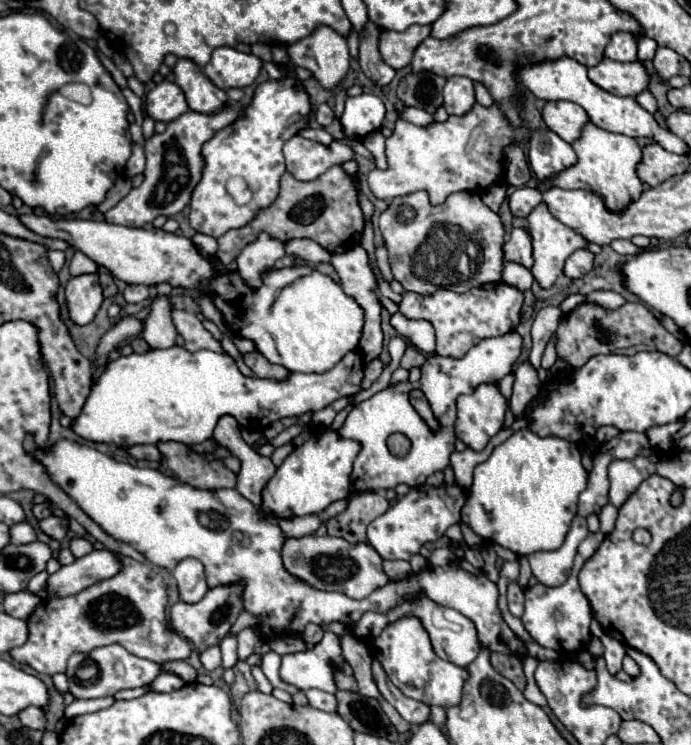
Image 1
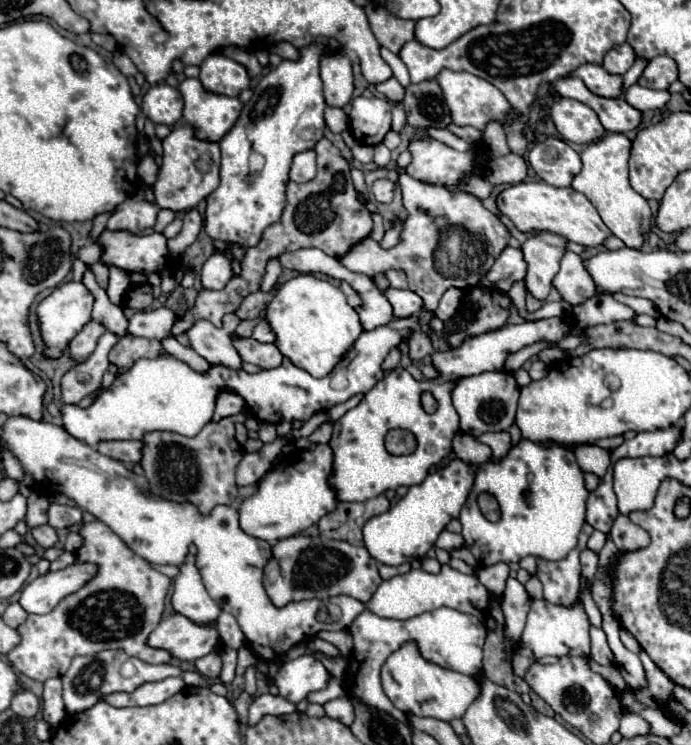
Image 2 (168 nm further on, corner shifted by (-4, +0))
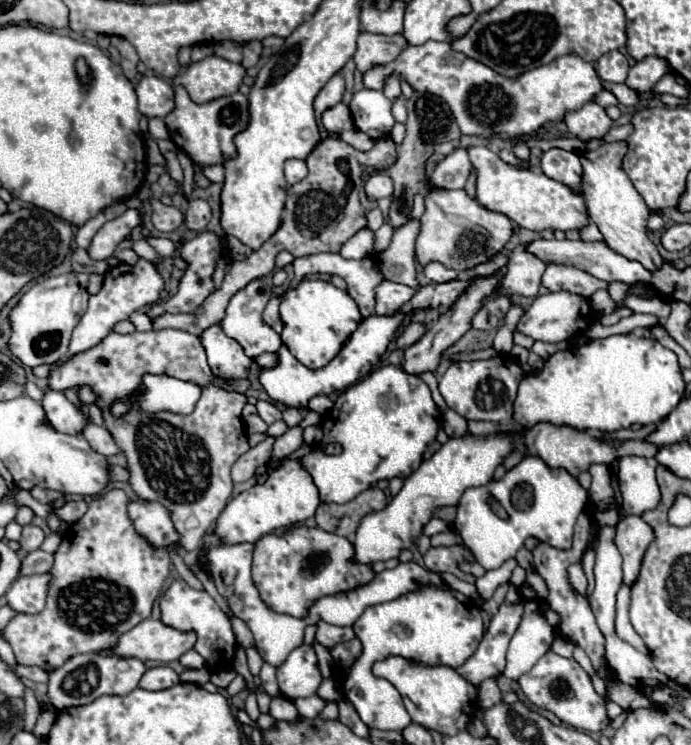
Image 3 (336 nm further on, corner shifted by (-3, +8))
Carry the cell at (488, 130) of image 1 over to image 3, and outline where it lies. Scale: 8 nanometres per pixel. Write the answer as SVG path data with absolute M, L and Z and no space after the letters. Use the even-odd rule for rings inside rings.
M378 172L372 174L364 186L364 192L370 200L380 200L380 198L388 198L392 196L392 180L386 172Z

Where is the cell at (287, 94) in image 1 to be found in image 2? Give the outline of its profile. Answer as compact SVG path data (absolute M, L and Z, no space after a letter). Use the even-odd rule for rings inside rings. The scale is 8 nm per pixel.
M315 42L307 48L301 48L299 60L283 60L275 70L261 78L261 82L253 88L253 96L243 108L235 126L221 138L221 184L211 196L207 196L205 208L205 224L203 230L213 240L237 242L243 246L255 246L263 234L263 230L281 218L283 206L286 205L286 186L289 182L291 156L295 152L313 148L325 130L325 98L323 84L319 78L319 58L325 50L325 44Z

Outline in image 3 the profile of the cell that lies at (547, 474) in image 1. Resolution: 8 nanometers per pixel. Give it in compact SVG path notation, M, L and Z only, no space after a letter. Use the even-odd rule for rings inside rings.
M526 456L518 466L514 466L502 480L492 480L486 486L480 488L468 488L458 504L458 516L454 520L454 528L460 534L462 542L472 550L472 554L476 556L476 562L484 568L484 570L494 570L500 568L502 562L514 558L514 554L518 552L518 548L522 546L522 542L528 536L538 536L538 540L548 542L554 548L560 550L568 550L572 546L572 532L574 532L574 522L576 518L586 510L588 504L588 492L578 484L576 478L572 478L566 470L558 468L552 470L548 468L540 458L536 456ZM488 498L496 498L504 510L508 512L508 518L502 520L498 518L488 504Z

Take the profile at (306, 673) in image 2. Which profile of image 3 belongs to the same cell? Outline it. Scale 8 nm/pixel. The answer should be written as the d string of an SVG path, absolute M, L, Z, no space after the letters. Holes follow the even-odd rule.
M302 644L300 648L292 650L286 662L278 668L276 676L280 694L284 698L296 700L302 696L314 696L322 682L314 648Z

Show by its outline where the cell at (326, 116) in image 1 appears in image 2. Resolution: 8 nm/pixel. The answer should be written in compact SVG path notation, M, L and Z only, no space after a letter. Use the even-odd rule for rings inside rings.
M325 108L325 124L333 130L333 132L345 132L349 128L349 120L343 108Z

